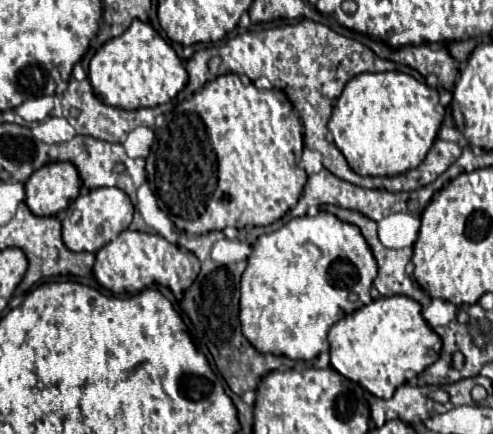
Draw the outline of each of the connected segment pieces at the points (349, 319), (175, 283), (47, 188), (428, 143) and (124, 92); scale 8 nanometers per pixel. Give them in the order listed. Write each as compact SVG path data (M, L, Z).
M406 295L380 297L370 305L342 317L328 335L330 365L346 379L362 385L380 399L390 399L394 391L418 377L428 365L438 359L442 341L422 319L418 301Z
M130 229L122 231L114 241L104 245L96 253L94 263L94 275L98 283L116 295L132 295L152 285L164 285L174 293L176 299L182 299L184 291L192 285L198 273L200 261L194 253L168 243L164 237L156 233L142 233Z
M70 161L46 163L24 183L24 203L34 215L58 215L80 191L80 177Z
M384 71L384 73L360 73L348 81L342 95L338 97L328 129L334 137L336 147L344 153L348 165L358 175L400 175L408 169L418 167L426 153L430 151L438 129L442 125L444 107L438 103L438 91L430 89L426 83L418 79L398 73L398 71Z
M134 19L134 23L118 37L106 41L92 57L88 69L88 81L92 83L94 95L112 107L140 109L168 103L180 93L188 81L182 59L176 51L154 31L152 25Z

